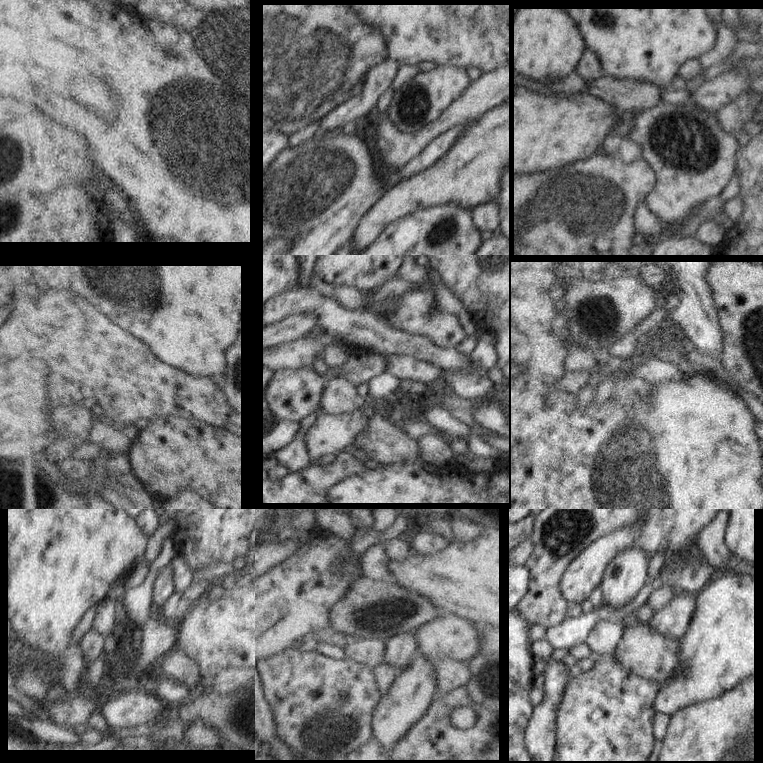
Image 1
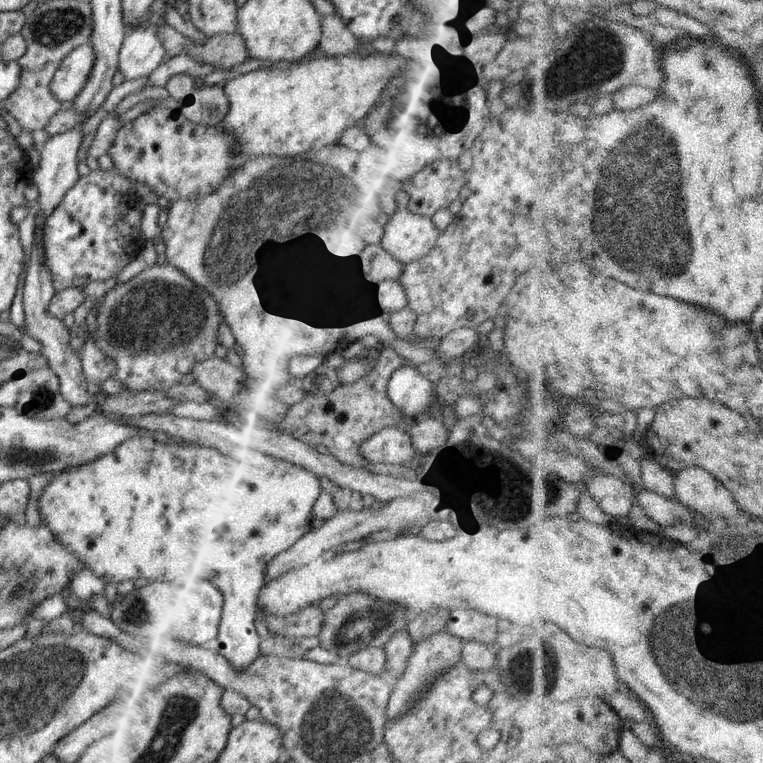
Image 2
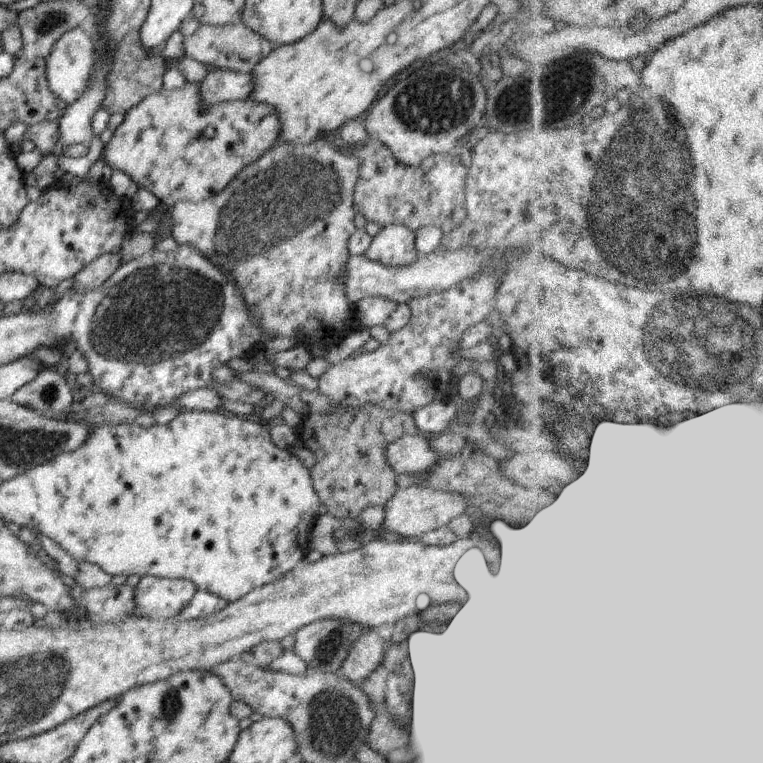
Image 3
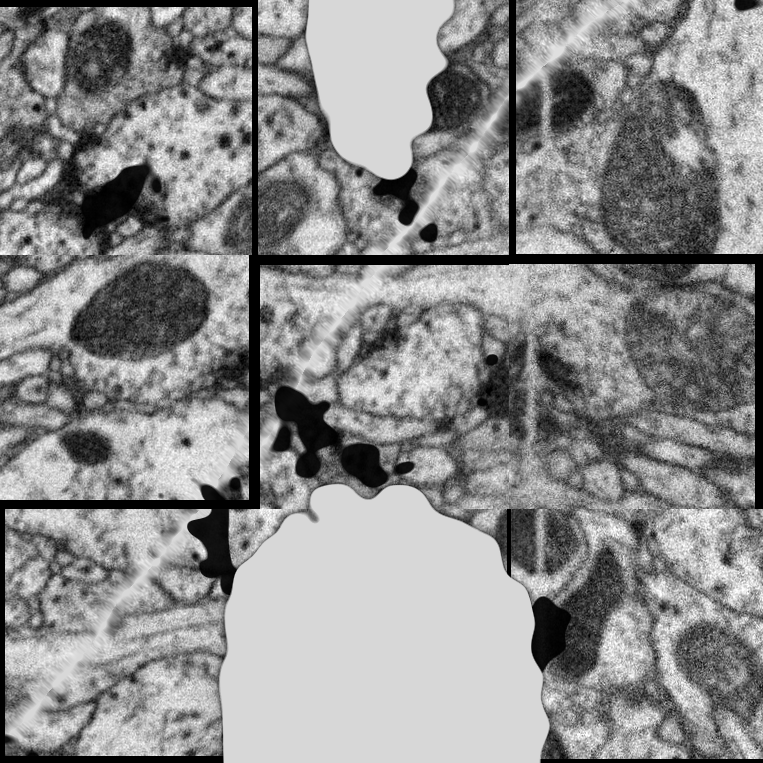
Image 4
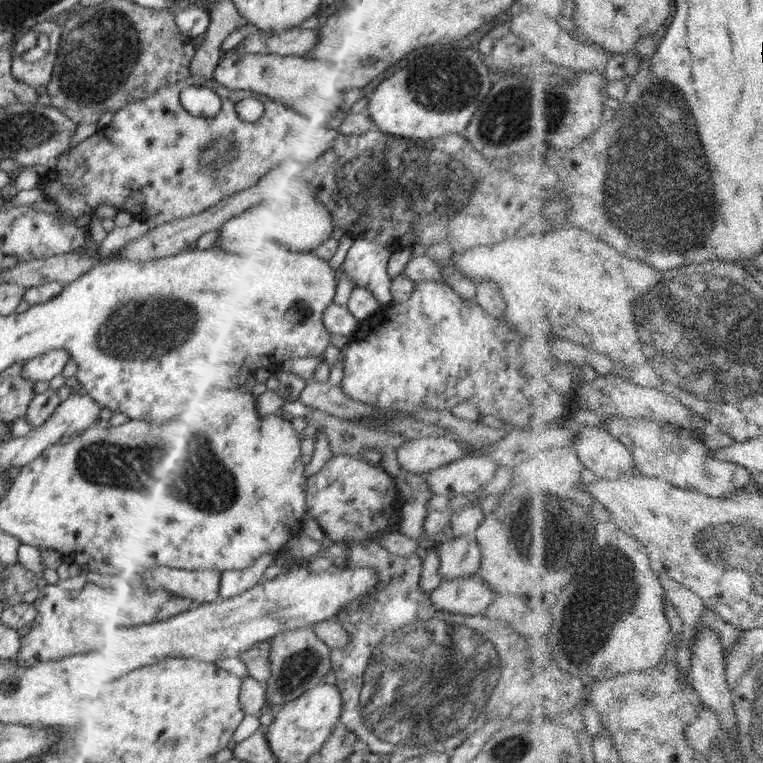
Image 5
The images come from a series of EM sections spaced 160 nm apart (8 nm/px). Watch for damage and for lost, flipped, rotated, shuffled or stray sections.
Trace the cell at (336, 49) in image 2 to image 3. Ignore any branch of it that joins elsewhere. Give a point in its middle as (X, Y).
(339, 5)

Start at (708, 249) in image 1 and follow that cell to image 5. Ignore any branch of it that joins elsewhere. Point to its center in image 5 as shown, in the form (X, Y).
(366, 264)

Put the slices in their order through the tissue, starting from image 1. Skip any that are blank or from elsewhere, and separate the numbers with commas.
1, 2, 3, 4, 5

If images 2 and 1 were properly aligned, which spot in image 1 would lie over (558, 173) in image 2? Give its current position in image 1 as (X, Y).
(554, 441)

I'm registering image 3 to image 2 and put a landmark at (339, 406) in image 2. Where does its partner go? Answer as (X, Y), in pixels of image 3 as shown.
(336, 412)

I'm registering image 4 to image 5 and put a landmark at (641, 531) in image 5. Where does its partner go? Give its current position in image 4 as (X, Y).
(644, 530)

